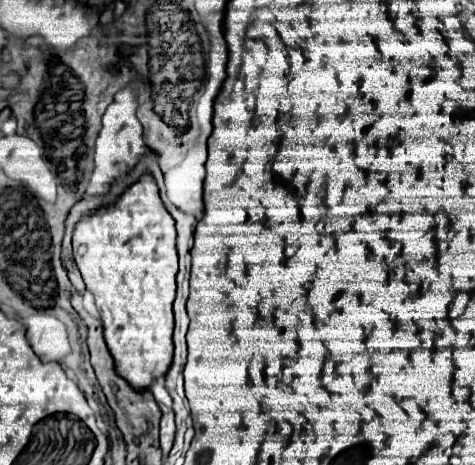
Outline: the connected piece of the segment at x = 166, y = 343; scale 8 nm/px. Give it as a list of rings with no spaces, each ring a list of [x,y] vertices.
[[[150,174],[142,176],[140,182],[132,184],[114,206],[102,208],[78,222],[74,230],[74,260],[84,278],[86,290],[92,292],[96,308],[102,316],[104,340],[114,358],[116,372],[122,376],[136,392],[144,392],[156,378],[164,378],[172,364],[174,344],[174,312],[172,302],[176,298],[176,230],[170,214],[162,206],[158,186]]]

